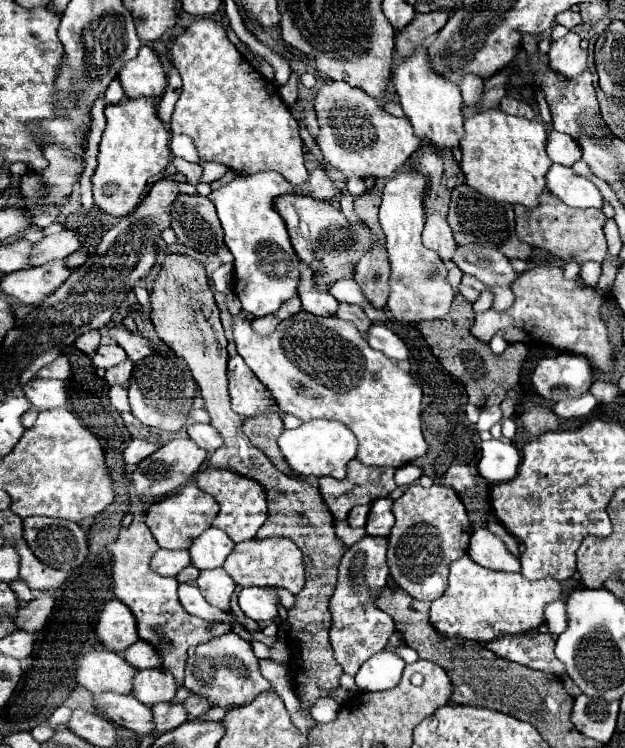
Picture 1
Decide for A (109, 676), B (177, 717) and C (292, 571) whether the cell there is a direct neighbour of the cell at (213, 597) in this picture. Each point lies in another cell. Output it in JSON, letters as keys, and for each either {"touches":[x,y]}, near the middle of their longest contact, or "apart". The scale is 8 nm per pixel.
{"A":"apart","B":"apart","C":{"touches":[229,575]}}

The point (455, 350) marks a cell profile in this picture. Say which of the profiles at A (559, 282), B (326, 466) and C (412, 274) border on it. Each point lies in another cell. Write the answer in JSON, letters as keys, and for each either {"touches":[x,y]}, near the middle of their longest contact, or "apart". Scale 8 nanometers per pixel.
{"A":{"touches":[475,335]},"B":"apart","C":{"touches":[440,317]}}

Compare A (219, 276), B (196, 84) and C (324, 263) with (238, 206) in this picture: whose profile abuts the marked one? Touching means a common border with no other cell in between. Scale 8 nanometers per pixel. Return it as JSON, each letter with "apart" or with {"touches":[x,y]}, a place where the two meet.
{"A":{"touches":[234,276]},"B":{"touches":[270,170]},"C":{"touches":[285,223]}}

